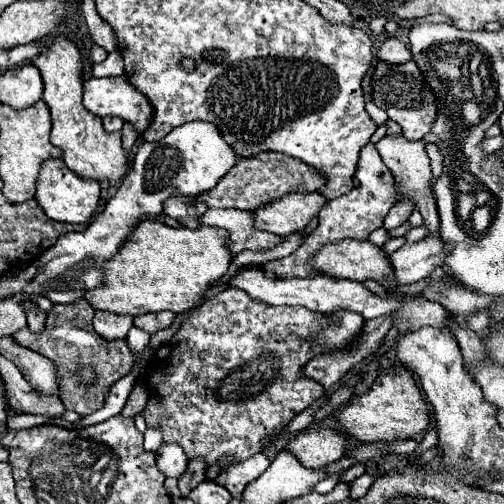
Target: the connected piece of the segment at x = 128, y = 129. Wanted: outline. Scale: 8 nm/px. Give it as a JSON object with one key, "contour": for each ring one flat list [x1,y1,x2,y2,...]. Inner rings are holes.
{"contour":[[124,122,122,133,122,145,127,151,131,151,136,140,138,139,138,133,134,130,132,124]]}

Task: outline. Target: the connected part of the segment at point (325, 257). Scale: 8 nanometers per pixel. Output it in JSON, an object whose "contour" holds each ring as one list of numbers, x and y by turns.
{"contour":[[342,240,326,244,314,254,312,266,334,278,348,278,356,282,364,280,394,280,390,258,380,246,360,240]]}

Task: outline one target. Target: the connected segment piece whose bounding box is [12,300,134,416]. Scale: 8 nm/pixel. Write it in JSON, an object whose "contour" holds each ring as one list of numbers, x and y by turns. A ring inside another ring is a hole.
{"contour":[[74,302,74,304,56,304,54,314,48,314,46,320,46,328,40,334,30,332,28,328,22,328,20,332,16,332,14,342,30,348,34,352,44,354,46,358,52,358,56,368,58,368,58,376,60,376,60,386,62,386,62,404,66,410,74,410,80,416,88,416,94,410,104,406,104,400,110,392,110,386,128,376,132,370,132,354,130,348,126,344,126,340,104,340,102,336,98,336,92,328,92,318,94,318,94,308,86,302],[84,366,92,366,92,370,96,372,96,380,90,386,80,384,80,370]]}

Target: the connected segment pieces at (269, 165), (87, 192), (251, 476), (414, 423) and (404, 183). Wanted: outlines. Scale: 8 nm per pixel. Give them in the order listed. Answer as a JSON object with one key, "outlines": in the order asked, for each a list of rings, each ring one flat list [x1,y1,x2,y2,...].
{"outlines":[[[260,152,252,158,240,158,236,166,216,184,216,188,200,194,210,208,238,208,238,210,256,210,266,206,288,192,316,192,326,184,322,172,310,168,298,158,280,154,280,152]],[[46,160,40,168,38,186,36,186,36,202,44,208,46,216,56,222,72,222,72,224,88,224,98,212,100,200,100,184,92,180,78,178,62,160]],[[256,454,252,458,248,458,244,464,236,464,232,468,228,468,224,474,218,476,218,482,234,496,240,498,242,492,246,490,246,486,256,480,266,468,270,466,268,456,264,454]],[[394,366,388,372,382,372,368,394,352,398,352,404,336,412,338,424,348,436,358,438,360,442,376,440,406,440,420,436,430,422,430,408,422,398,422,392,410,370,404,366]],[[386,136,384,140,380,140,380,144,376,144,376,150,380,152,384,164,388,166,388,170,392,172,392,176,396,178,398,190,402,192,402,196,410,198,416,202,418,212,424,218,424,226,428,226,430,234,438,236,438,228,440,228,440,220,438,220,438,210,436,210,436,200,432,194,432,172,430,172,430,158,426,156,424,150,424,140,404,140,404,136]]]}

